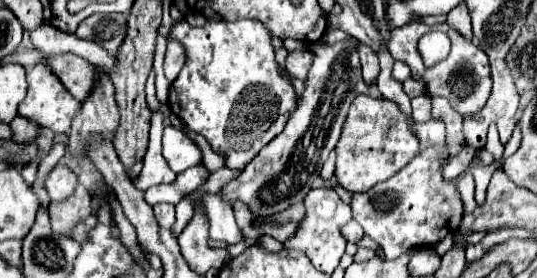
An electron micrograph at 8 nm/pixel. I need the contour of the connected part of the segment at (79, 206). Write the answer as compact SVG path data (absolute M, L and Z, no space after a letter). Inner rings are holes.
M78 185L74 195L60 203L50 203L50 223L58 235L68 237L70 231L92 213L92 197L86 187Z

